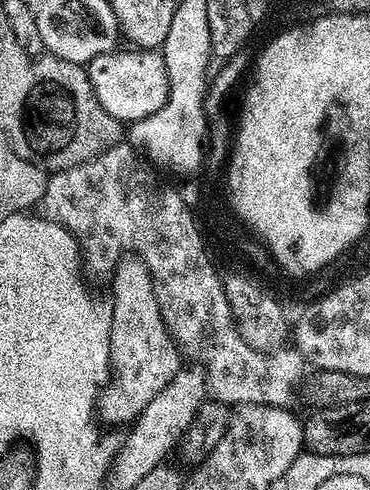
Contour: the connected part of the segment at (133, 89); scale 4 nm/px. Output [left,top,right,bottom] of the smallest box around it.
[87,50,169,122]

